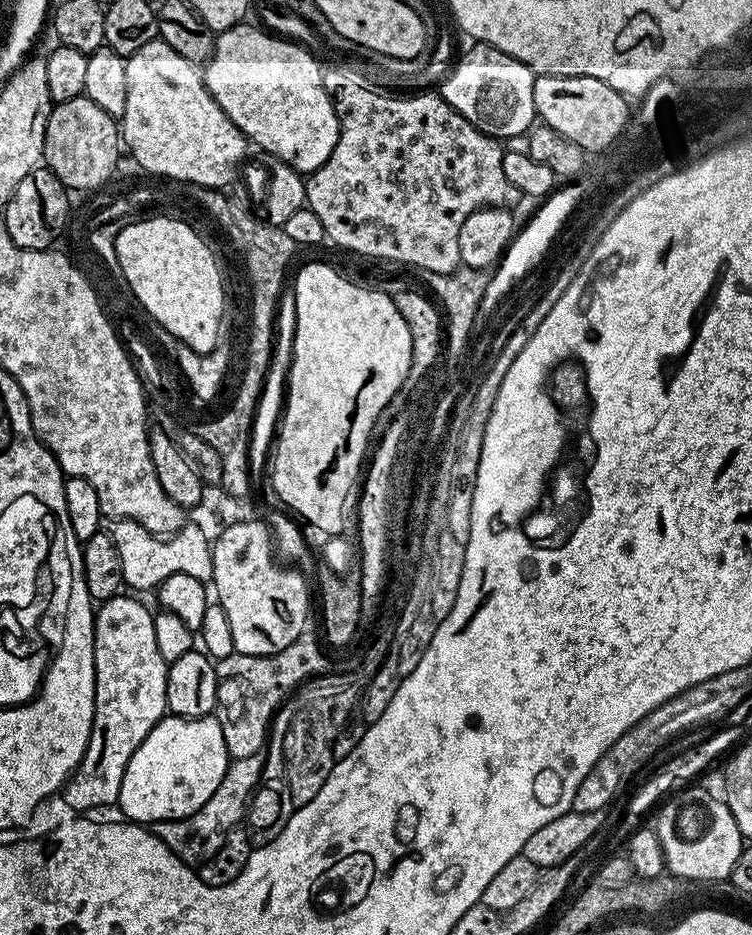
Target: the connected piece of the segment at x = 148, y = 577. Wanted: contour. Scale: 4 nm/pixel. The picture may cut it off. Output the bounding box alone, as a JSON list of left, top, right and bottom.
[102,516,213,593]

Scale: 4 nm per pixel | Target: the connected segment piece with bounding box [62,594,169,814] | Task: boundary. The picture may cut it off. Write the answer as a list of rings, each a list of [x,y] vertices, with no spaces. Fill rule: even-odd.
[[[121,594],[103,601],[95,609],[94,615],[96,617],[96,653],[94,654],[94,662],[96,663],[96,712],[92,715],[92,733],[88,739],[88,748],[84,751],[84,758],[82,767],[69,779],[68,783],[62,789],[62,797],[72,808],[77,808],[77,813],[84,814],[87,808],[104,808],[107,804],[115,805],[120,798],[120,791],[122,790],[122,778],[126,774],[126,766],[130,762],[130,758],[134,758],[134,750],[138,750],[138,746],[142,746],[142,742],[150,734],[150,730],[154,730],[154,726],[163,720],[168,712],[168,703],[166,702],[166,678],[168,677],[169,661],[162,658],[162,650],[158,650],[158,641],[156,634],[154,634],[154,612],[153,609],[148,609],[140,599],[135,595],[127,596]]]

